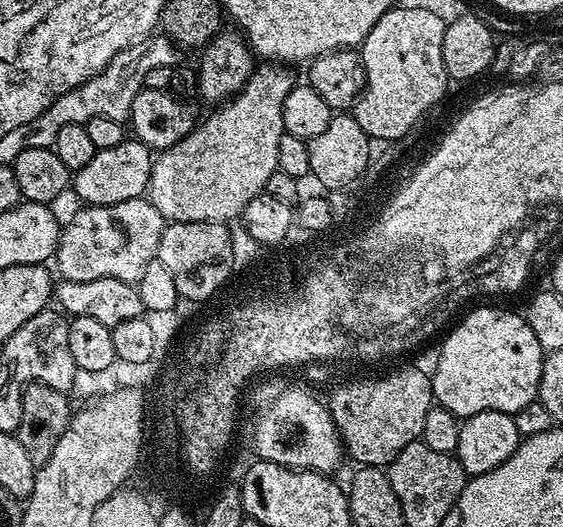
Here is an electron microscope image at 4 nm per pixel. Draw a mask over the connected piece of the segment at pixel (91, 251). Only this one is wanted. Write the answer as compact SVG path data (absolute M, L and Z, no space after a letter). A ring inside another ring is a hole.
M145 196L111 205L82 205L79 210L70 222L62 225L56 254L59 273L57 276L63 281L76 283L84 283L92 279L120 279L137 283L144 267L148 267L148 263L158 256L160 235L168 224L160 215L160 211L156 211L156 207Z

